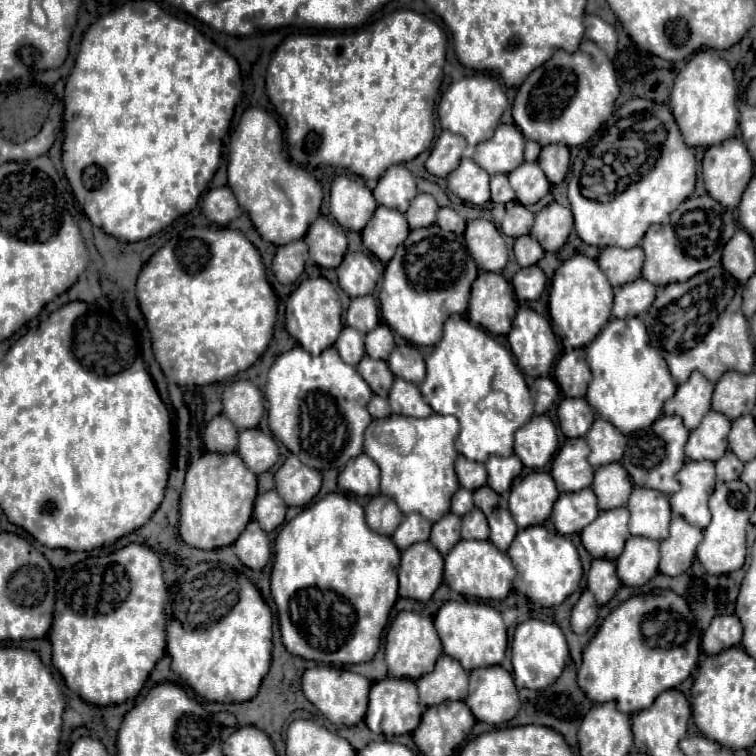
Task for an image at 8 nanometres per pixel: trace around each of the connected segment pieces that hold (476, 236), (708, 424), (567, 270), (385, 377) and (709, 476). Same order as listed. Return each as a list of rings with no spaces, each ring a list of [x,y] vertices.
[[[475,219],[467,223],[465,229],[467,249],[475,259],[477,267],[483,271],[503,271],[507,265],[507,245],[489,219]]]
[[[709,411],[703,417],[703,423],[691,431],[687,441],[687,459],[707,459],[717,461],[723,457],[727,449],[727,433],[731,429],[731,421],[717,411]]]
[[[573,255],[555,271],[549,289],[549,317],[553,331],[563,341],[565,349],[587,347],[609,321],[611,305],[613,289],[603,271],[599,271],[595,259],[589,259],[587,255]]]
[[[363,357],[357,365],[357,371],[359,375],[367,381],[367,385],[371,387],[371,391],[379,397],[387,397],[391,385],[393,385],[393,373],[389,371],[387,363],[385,361],[377,361],[377,359],[371,359],[371,357]]]
[[[685,461],[677,475],[681,489],[669,497],[671,511],[701,529],[711,521],[707,499],[715,489],[715,463]]]

